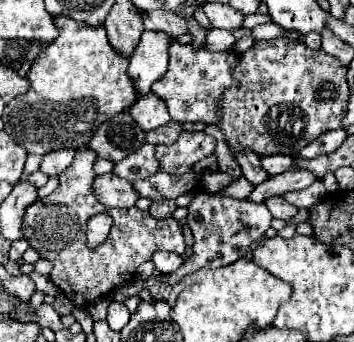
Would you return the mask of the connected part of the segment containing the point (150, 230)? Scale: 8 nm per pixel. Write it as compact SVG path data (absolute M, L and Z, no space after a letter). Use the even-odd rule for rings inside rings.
M77 150L71 166L59 174L59 188L47 196L45 200L35 200L23 216L23 230L33 230L33 238L27 238L29 246L39 252L41 258L53 262L53 270L49 274L51 282L75 304L87 306L93 300L107 296L115 288L129 284L135 278L137 268L151 260L157 250L175 252L179 256L185 254L187 244L183 236L181 224L171 216L157 220L149 212L141 212L133 208L105 208L97 202L91 190L93 182L93 160L95 152ZM107 212L113 218L111 232L103 244L97 248L87 246L87 222L91 216Z

